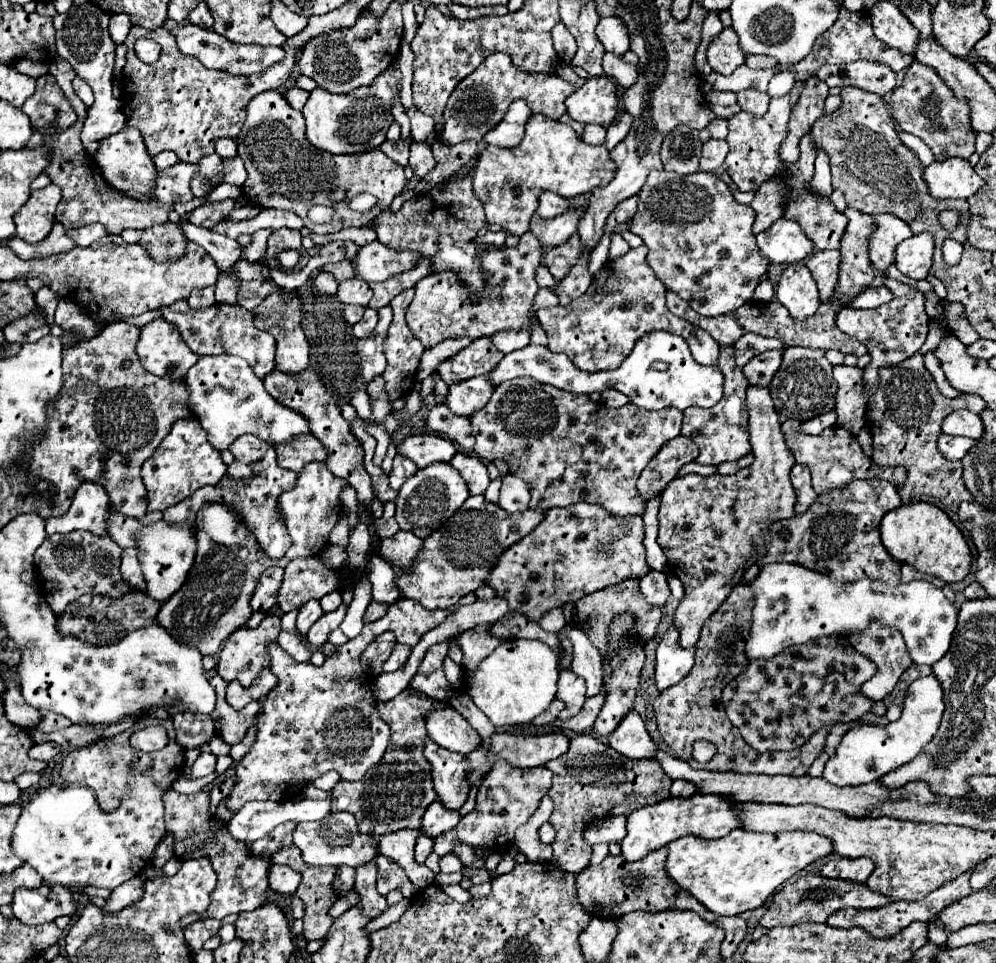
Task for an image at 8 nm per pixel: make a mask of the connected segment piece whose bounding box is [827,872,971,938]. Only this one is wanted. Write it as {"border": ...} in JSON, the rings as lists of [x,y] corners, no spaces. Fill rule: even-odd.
{"border":[[[971,872],[961,874],[957,880],[937,888],[935,892],[931,892],[929,896],[925,896],[919,902],[889,902],[887,906],[879,906],[879,908],[871,908],[871,910],[859,910],[859,908],[837,910],[835,914],[829,916],[827,924],[835,926],[835,928],[855,928],[855,926],[859,926],[859,928],[867,930],[873,938],[893,938],[903,928],[907,928],[911,922],[915,922],[915,920],[931,920],[931,918],[935,918],[935,914],[943,912],[947,906],[959,902],[959,898],[965,898],[967,894],[971,894],[969,876],[971,876]]]}

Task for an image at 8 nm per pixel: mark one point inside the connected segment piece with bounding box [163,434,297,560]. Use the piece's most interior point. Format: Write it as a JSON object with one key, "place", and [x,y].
{"place":[252,484]}

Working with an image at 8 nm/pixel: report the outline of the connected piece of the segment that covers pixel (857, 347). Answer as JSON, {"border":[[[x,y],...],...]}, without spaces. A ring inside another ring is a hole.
{"border":[[[667,292],[667,308],[679,316],[679,318],[685,318],[693,324],[697,324],[699,328],[707,330],[719,346],[733,346],[743,334],[747,332],[755,332],[755,334],[761,334],[761,336],[771,336],[771,338],[779,338],[787,348],[789,346],[805,346],[805,348],[819,348],[819,350],[839,350],[843,354],[855,354],[855,356],[863,356],[863,344],[853,340],[851,336],[843,334],[837,324],[835,324],[835,318],[837,318],[837,310],[835,306],[831,304],[821,304],[819,310],[805,318],[805,320],[793,320],[791,314],[777,302],[777,300],[771,300],[767,304],[761,304],[761,302],[749,302],[745,306],[741,306],[739,310],[733,310],[731,314],[725,314],[725,316],[719,316],[719,318],[703,318],[699,314],[695,314],[695,310],[691,310],[691,306],[687,306],[687,302],[683,302],[683,298],[679,298],[679,294],[675,296],[673,292]]]}

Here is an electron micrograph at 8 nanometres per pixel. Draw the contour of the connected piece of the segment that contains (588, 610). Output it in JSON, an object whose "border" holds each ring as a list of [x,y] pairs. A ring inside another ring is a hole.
{"border":[[[627,580],[627,582],[621,582],[621,584],[609,586],[607,590],[601,590],[601,592],[595,592],[595,594],[589,594],[589,596],[581,598],[581,600],[577,602],[577,612],[575,612],[573,624],[575,624],[577,628],[581,628],[581,630],[589,636],[589,640],[591,640],[601,652],[607,654],[609,648],[607,648],[605,636],[607,636],[607,630],[609,630],[609,624],[611,624],[613,616],[619,614],[619,612],[631,612],[631,614],[635,614],[637,624],[635,624],[635,630],[633,630],[633,632],[635,632],[639,638],[643,638],[643,640],[647,642],[649,638],[655,636],[655,628],[657,628],[657,624],[659,624],[659,620],[661,620],[661,610],[647,604],[647,600],[643,598],[643,594],[641,594],[641,590],[639,590],[639,582],[637,582],[637,580]]]}

